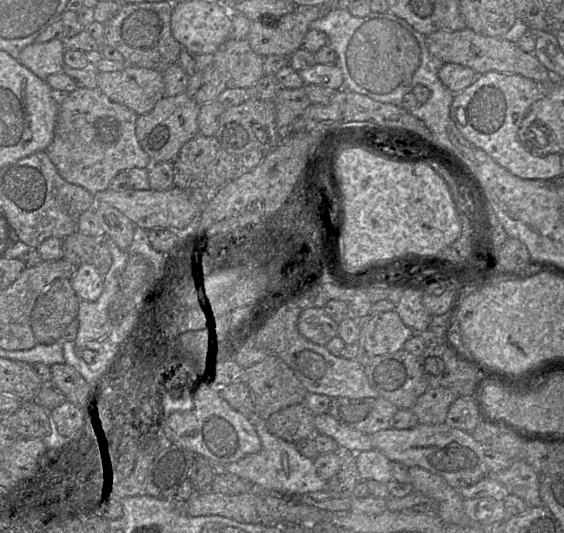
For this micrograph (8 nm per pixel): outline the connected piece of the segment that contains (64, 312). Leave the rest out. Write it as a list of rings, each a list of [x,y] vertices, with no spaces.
[[[69,279],[54,280],[38,297],[31,313],[31,328],[37,343],[52,344],[59,341],[67,326],[77,317],[79,301]]]

